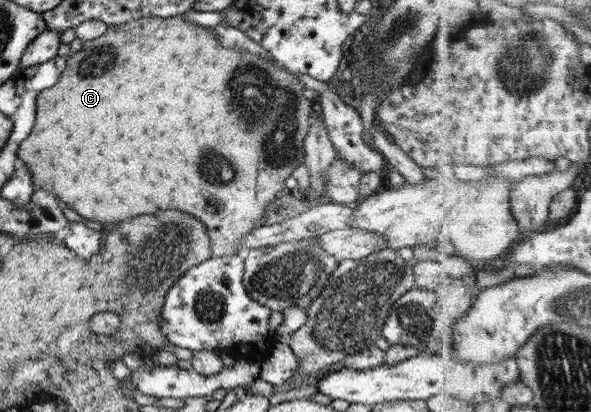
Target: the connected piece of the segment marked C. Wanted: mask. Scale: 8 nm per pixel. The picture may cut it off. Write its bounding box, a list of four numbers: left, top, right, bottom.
[16,16,315,257]

